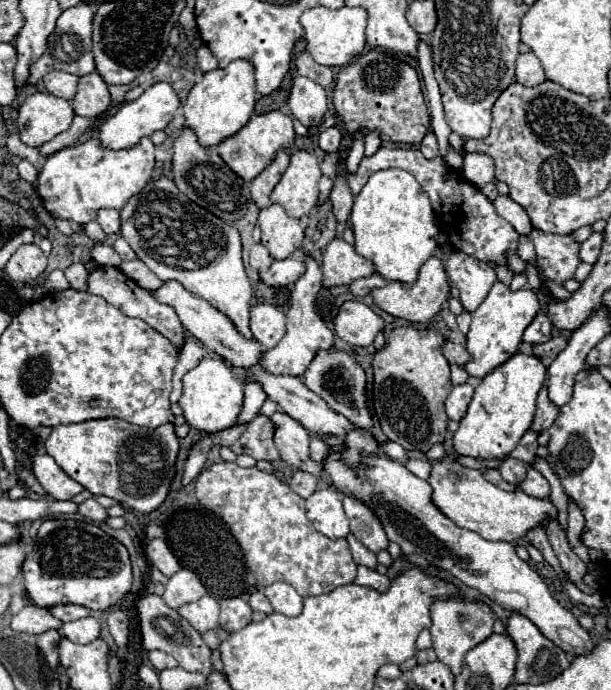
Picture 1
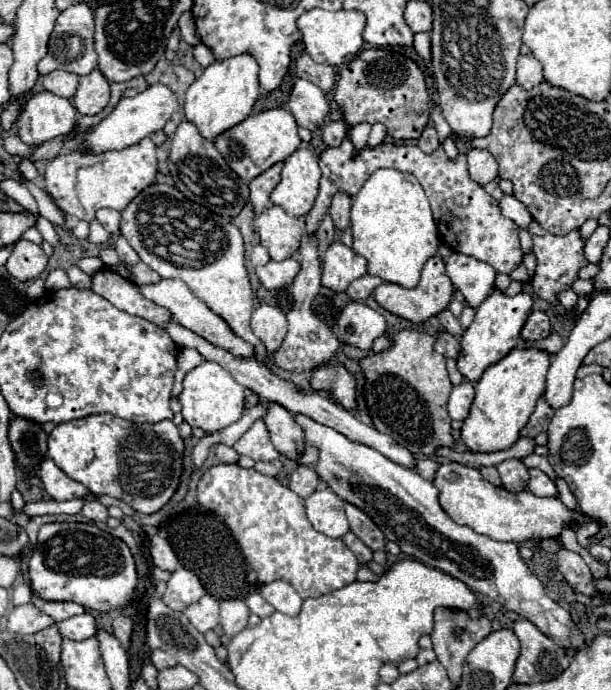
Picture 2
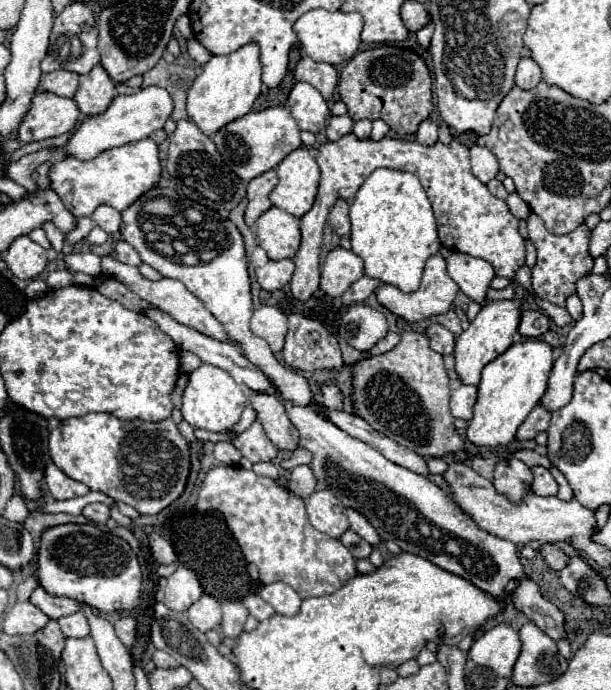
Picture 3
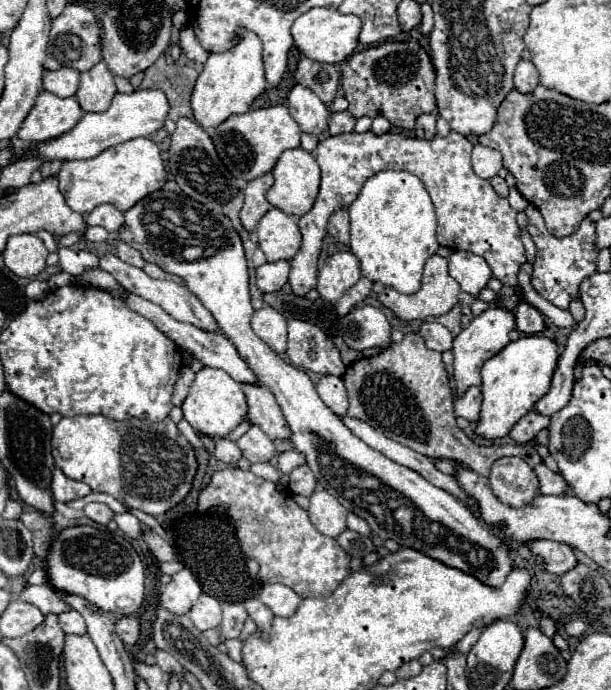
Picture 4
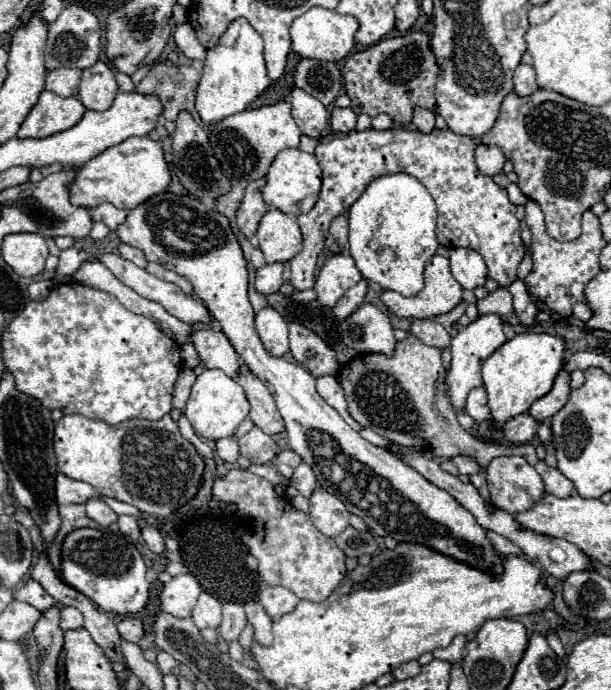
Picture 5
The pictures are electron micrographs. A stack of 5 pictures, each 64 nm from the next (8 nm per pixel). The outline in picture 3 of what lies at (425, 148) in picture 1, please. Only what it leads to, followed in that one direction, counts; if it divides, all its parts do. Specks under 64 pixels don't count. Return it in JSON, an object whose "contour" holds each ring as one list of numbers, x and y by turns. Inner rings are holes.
{"contour":[[424,120,416,132,416,142,428,146,428,144,436,144,438,142,438,126,432,120]]}

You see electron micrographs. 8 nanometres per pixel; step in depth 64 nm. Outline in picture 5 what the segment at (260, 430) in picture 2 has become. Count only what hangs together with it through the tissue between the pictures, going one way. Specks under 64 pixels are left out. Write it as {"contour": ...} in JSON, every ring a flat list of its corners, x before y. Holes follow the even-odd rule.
{"contour":[[256,426,248,434,238,438,238,446,240,446,240,454,254,464,268,464,278,452,278,446,272,440,272,436,264,434]]}

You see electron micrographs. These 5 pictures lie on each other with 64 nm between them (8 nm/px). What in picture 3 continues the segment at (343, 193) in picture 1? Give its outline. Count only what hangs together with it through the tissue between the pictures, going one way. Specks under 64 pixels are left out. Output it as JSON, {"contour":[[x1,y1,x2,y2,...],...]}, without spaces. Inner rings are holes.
{"contour":[[338,200,328,216,328,224,332,226,332,230,338,234,338,236,348,236,350,234,350,218,348,218,348,210,350,210,350,204,346,200]]}

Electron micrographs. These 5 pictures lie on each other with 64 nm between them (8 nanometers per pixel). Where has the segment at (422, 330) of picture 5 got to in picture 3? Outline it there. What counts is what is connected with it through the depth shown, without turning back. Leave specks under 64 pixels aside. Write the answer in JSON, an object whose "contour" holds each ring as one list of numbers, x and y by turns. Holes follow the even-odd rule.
{"contour":[[440,324,428,326,426,336,430,338,430,348,434,352,438,352,438,354,454,354,456,340,454,340,452,332,448,332,444,326,440,326]]}

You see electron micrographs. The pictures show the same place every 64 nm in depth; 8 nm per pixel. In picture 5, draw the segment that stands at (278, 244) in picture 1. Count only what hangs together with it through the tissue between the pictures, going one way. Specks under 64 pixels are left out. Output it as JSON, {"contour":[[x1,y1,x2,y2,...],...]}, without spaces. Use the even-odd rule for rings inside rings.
{"contour":[[276,208,268,210,260,220,258,232,260,250,268,264,272,262,288,262,302,248,302,234,298,228,298,218,284,214]]}

